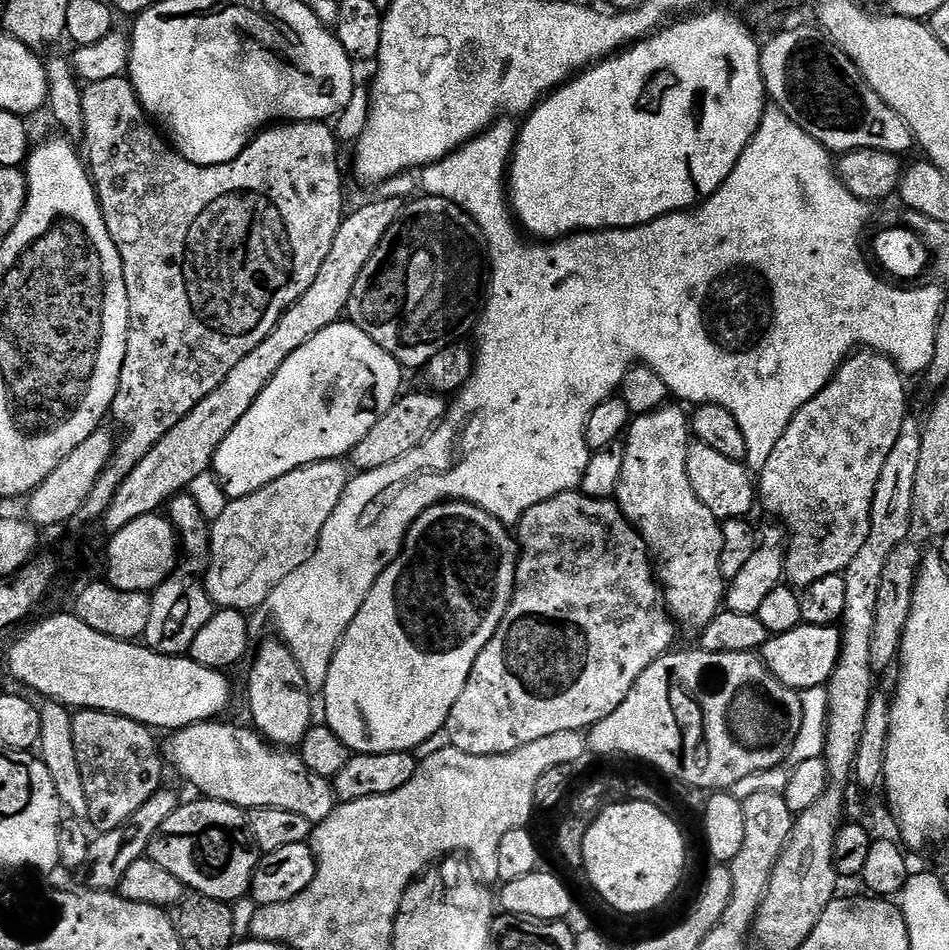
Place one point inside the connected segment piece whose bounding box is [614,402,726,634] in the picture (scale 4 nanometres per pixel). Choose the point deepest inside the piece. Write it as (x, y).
(682, 538)

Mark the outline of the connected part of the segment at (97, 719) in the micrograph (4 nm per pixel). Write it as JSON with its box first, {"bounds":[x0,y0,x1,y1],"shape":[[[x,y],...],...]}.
{"bounds":[72,710,166,833],"shape":[[[80,710],[72,717],[73,752],[76,755],[78,774],[82,778],[82,790],[86,798],[86,820],[96,827],[97,833],[109,832],[122,827],[139,808],[146,806],[154,793],[161,791],[160,775],[166,772],[162,759],[162,748],[154,737],[153,729],[134,722],[125,716],[115,716],[109,712]]]}

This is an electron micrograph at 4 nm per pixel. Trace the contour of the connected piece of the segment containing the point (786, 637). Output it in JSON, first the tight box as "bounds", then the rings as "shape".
{"bounds":[762,622,840,693],"shape":[[[801,622],[794,630],[781,636],[772,636],[764,643],[762,659],[770,674],[794,691],[802,693],[811,688],[823,688],[834,674],[840,657],[839,627],[810,626]]]}

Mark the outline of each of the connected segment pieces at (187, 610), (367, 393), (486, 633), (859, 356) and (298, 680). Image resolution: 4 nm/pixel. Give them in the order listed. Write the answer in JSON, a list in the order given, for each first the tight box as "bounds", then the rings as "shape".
[{"bounds":[142,570,214,656],"shape":[[[177,570],[163,580],[151,593],[150,614],[142,637],[143,643],[152,652],[163,656],[182,656],[191,649],[198,630],[210,622],[214,605],[199,575],[191,576],[188,572]]]},{"bounds":[211,322,402,500],"shape":[[[337,322],[326,326],[310,342],[298,346],[286,362],[270,378],[266,390],[258,394],[254,406],[246,410],[238,426],[226,434],[222,446],[212,459],[211,471],[220,484],[221,493],[228,500],[246,498],[262,486],[282,478],[282,474],[290,474],[290,470],[313,464],[319,460],[340,460],[347,457],[366,438],[366,434],[377,424],[378,418],[394,406],[394,402],[402,395],[400,389],[400,375],[402,369],[374,338],[367,336],[358,326],[350,322]]]},{"bounds":[322,502,517,756],"shape":[[[445,502],[427,508],[410,526],[408,536],[404,540],[404,548],[386,566],[386,570],[374,582],[374,590],[366,594],[366,602],[362,602],[362,610],[354,614],[354,622],[346,630],[336,647],[334,658],[330,662],[330,672],[326,674],[322,685],[324,691],[324,720],[323,723],[330,729],[340,741],[348,747],[349,753],[365,756],[366,754],[390,754],[391,752],[412,752],[418,746],[422,746],[432,736],[441,735],[442,729],[448,723],[450,710],[454,710],[454,702],[462,694],[466,686],[466,678],[470,678],[470,670],[482,654],[486,642],[498,630],[502,618],[506,614],[508,604],[512,601],[512,588],[516,584],[516,558],[517,549],[514,540],[508,537],[509,529],[486,514],[481,508],[475,508],[473,504],[461,504],[459,502]]]},{"bounds":[758,350,909,590],"shape":[[[867,350],[857,351],[844,361],[844,365],[832,375],[832,380],[815,396],[806,406],[802,406],[794,414],[790,426],[778,438],[778,446],[774,446],[774,454],[770,454],[770,459],[766,461],[766,466],[758,473],[758,500],[772,516],[777,516],[783,527],[786,529],[786,551],[784,553],[784,575],[787,583],[797,590],[803,590],[818,582],[818,578],[827,576],[839,576],[854,562],[858,550],[862,550],[866,542],[866,534],[870,534],[870,510],[874,502],[874,490],[878,486],[878,478],[882,478],[882,466],[886,462],[886,457],[890,455],[890,450],[894,442],[898,442],[898,434],[902,434],[902,426],[905,420],[909,419],[908,412],[908,392],[904,389],[905,373],[896,367],[893,360],[887,356],[880,355],[879,352]]]},{"bounds":[248,638,313,750],"shape":[[[278,638],[271,639],[257,650],[252,669],[248,672],[250,724],[267,743],[281,750],[292,750],[299,746],[308,729],[313,727],[312,700],[308,697],[304,672],[288,645]]]}]

